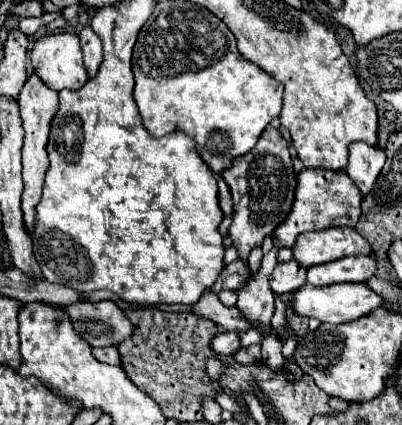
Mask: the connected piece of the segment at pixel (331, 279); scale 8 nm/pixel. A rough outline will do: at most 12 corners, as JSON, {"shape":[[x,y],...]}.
{"shape":[[374,257],[336,259],[310,267],[306,283],[362,283],[376,273]]}

